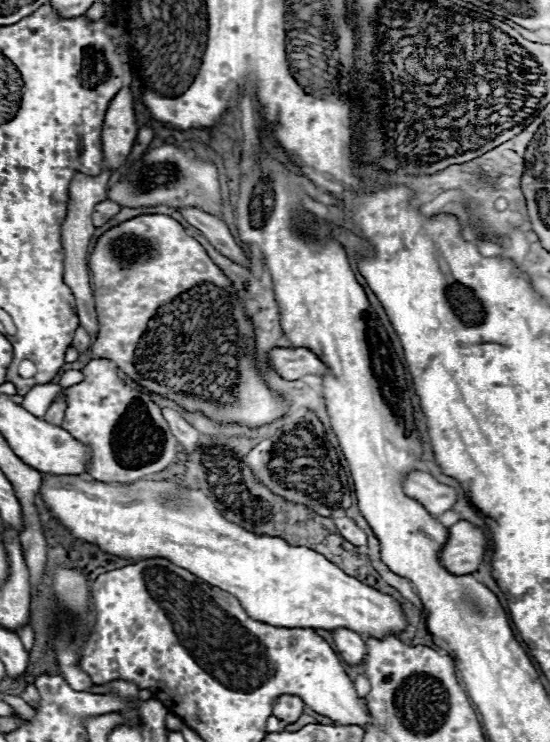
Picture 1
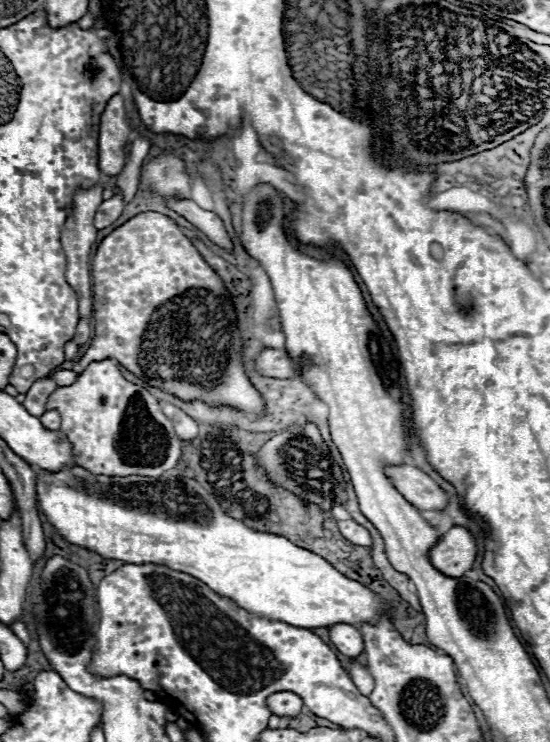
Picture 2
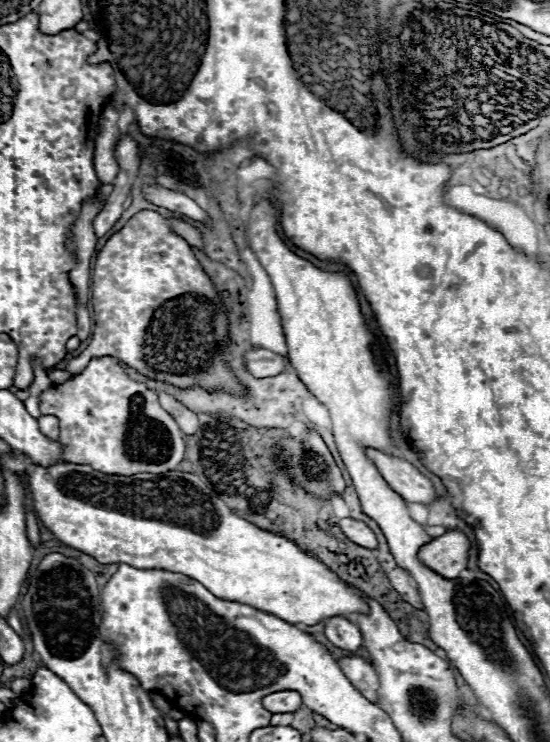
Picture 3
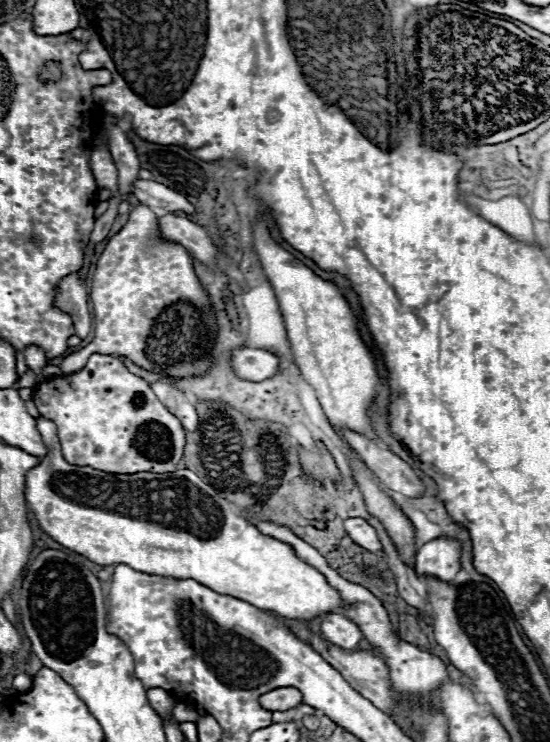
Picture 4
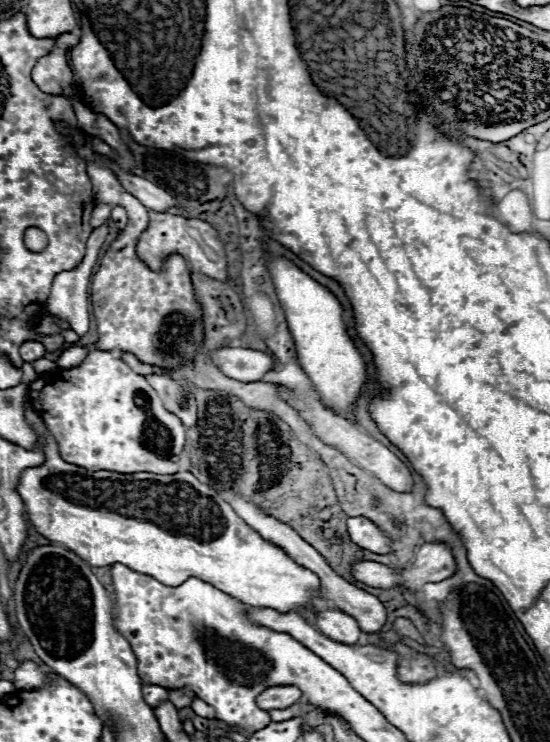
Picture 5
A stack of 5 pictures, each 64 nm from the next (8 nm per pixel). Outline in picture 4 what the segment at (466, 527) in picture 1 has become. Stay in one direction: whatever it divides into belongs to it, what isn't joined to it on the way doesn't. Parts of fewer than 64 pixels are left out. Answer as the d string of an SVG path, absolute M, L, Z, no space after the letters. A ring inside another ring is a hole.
M444 536L430 540L418 550L416 572L450 582L460 572L460 552L462 546L458 544L458 540L450 540Z

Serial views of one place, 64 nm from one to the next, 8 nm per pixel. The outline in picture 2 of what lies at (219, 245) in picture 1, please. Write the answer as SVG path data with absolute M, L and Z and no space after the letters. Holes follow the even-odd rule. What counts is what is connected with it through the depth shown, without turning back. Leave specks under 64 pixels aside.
M170 200L170 202L166 202L166 206L176 210L180 216L184 216L190 224L194 224L200 232L204 232L216 246L220 246L228 252L232 250L232 240L230 240L228 232L224 230L222 220L214 212L202 210L192 200Z

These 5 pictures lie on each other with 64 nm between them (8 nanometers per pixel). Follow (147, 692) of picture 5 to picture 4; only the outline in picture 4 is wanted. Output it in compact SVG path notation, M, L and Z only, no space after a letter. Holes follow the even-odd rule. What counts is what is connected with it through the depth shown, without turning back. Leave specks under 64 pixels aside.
M150 688L150 690L148 690L148 700L150 700L152 708L154 708L160 716L170 718L172 708L174 708L174 700L168 696L166 690L162 690L162 688Z

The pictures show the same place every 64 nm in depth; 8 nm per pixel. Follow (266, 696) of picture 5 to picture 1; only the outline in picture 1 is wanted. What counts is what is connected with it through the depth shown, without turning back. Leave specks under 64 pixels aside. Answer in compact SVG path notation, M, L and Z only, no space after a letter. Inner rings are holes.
M284 694L274 702L274 716L288 724L296 722L302 716L302 710L304 710L304 702L298 696Z

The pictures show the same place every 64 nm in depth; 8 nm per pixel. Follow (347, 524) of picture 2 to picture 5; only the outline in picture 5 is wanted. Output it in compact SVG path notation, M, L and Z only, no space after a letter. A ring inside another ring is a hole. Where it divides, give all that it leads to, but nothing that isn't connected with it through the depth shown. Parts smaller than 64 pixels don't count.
M362 516L348 518L348 532L350 532L352 542L358 544L360 548L366 548L374 554L388 554L390 552L390 540L368 518L362 518Z

